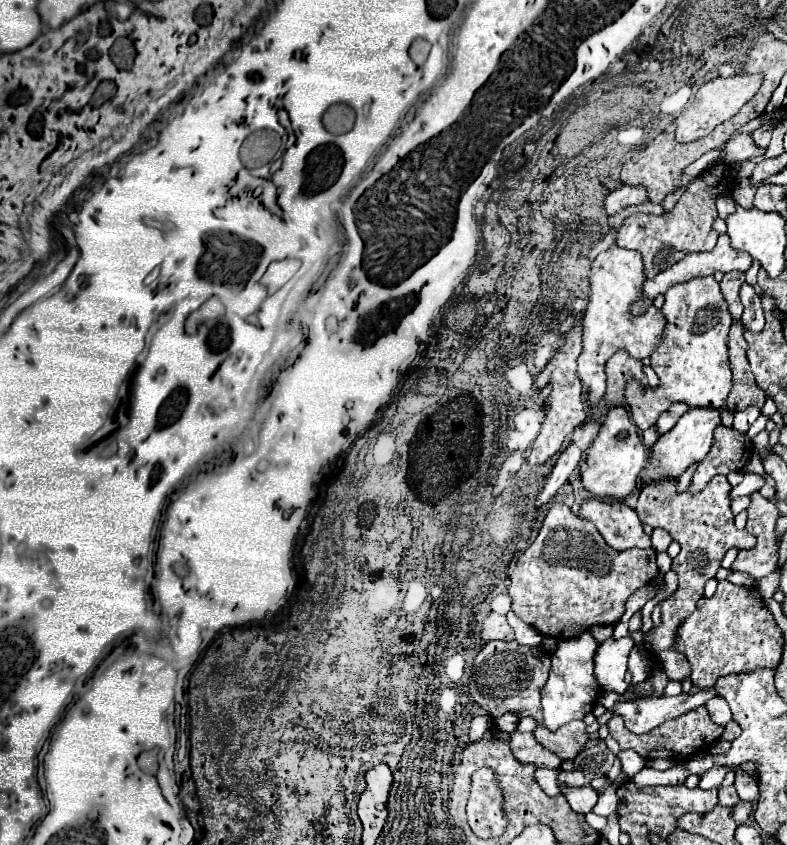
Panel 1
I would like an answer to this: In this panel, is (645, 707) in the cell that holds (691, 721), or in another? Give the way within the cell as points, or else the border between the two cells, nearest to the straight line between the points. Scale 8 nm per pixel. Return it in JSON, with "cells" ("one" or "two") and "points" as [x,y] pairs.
{"cells":"two","points":[[637,734],[650,732],[650,730],[657,728],[668,720],[678,719],[686,714],[686,712],[691,712],[694,708],[706,705]]}

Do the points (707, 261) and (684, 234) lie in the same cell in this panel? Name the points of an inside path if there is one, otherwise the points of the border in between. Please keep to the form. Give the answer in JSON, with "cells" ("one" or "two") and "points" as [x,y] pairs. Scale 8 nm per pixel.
{"cells":"two","points":[[649,279],[679,262],[681,257],[685,255],[713,250],[718,243],[720,234]]}

